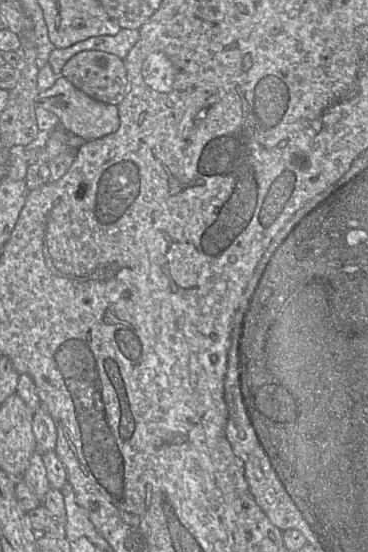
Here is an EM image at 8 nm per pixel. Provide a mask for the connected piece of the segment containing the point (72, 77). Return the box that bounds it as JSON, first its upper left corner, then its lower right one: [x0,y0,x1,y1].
[61,50,128,104]

